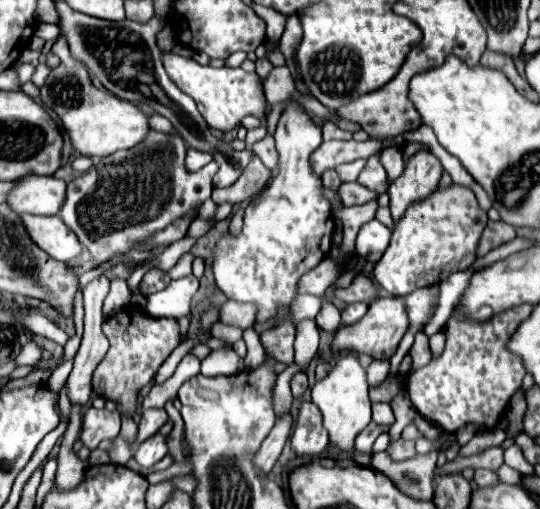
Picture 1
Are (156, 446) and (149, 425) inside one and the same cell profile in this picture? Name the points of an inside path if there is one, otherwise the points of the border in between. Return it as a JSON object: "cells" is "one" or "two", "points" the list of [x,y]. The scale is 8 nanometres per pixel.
{"cells":"two","points":[[134,448],[141,446],[143,443],[145,443],[146,440],[149,440],[152,436],[154,436],[154,434],[159,433]]}

